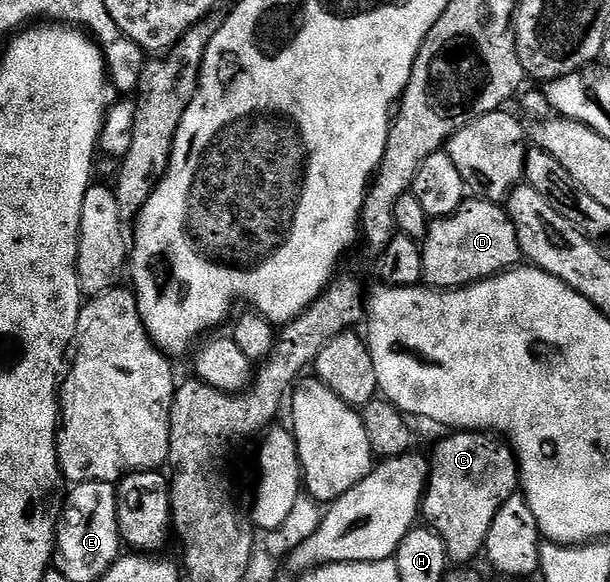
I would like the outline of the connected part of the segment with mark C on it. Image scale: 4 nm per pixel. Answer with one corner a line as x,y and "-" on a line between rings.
452,432
449,438
444,438
432,450
430,454
430,465
427,470
428,486
424,490
424,500
422,503
422,514
426,519
427,525
431,530
439,536
442,544
446,544
446,552
449,559
456,564
472,564
476,557
484,554
484,545
486,544
486,536
490,536
490,524
494,524
494,516
498,516
498,508
502,508
502,504
506,504
506,500
510,500
512,494
517,493
520,485
520,463
516,460
516,454
511,446
504,441
503,438
491,432

